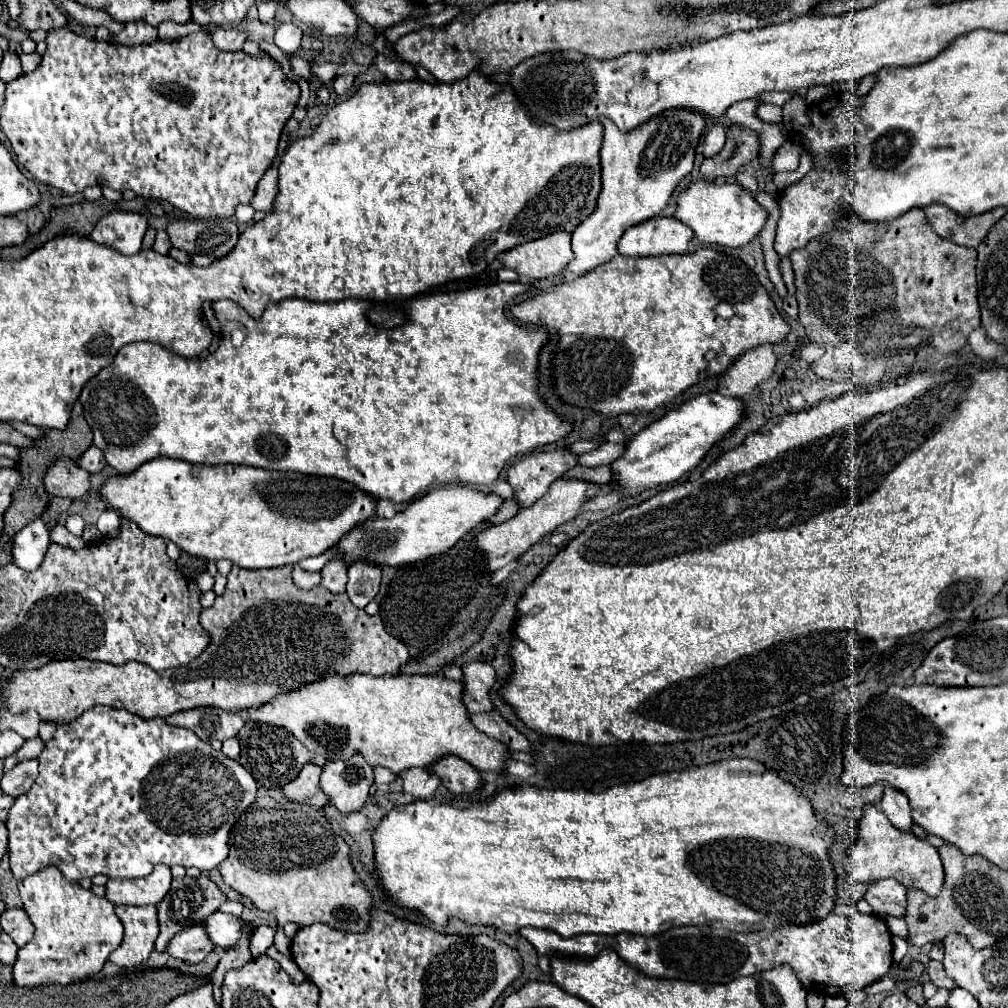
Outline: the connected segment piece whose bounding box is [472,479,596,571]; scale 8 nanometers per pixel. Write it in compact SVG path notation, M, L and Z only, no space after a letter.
M558 479L556 483L552 483L548 493L542 499L538 499L534 505L530 505L526 509L520 509L516 517L512 517L512 519L508 519L500 525L492 525L492 527L484 529L476 537L476 541L472 541L472 545L484 551L488 571L496 571L496 569L516 561L532 545L540 543L546 535L550 535L556 527L560 527L562 523L578 517L582 513L582 507L590 501L588 491L596 491L596 483L584 481L584 479Z

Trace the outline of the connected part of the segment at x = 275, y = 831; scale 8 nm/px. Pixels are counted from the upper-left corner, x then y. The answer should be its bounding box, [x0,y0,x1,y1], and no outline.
[220,797,374,935]

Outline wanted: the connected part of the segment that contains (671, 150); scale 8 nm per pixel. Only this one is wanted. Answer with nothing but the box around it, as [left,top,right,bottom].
[568,107,706,277]

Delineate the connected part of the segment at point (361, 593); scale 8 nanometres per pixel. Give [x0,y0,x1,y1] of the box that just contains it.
[346,559,382,609]

